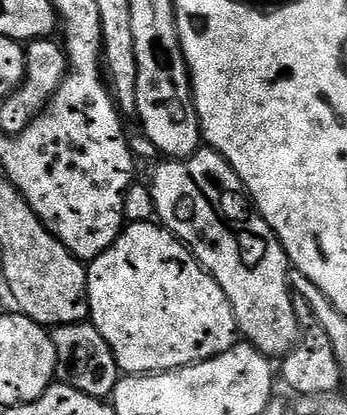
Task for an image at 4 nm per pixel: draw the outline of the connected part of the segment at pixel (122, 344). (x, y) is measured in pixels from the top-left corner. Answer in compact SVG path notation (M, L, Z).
M130 223L125 231L121 233L119 239L108 250L103 254L99 254L99 258L91 261L87 271L89 273L89 314L91 322L97 327L99 334L103 334L103 338L111 346L111 350L115 354L117 364L121 367L122 373L130 376L147 376L159 372L176 372L179 368L200 364L201 361L209 360L212 356L221 356L227 350L231 350L234 344L238 343L237 319L227 294L223 294L217 279L205 271L204 266L193 257L192 252L168 228L160 223Z

